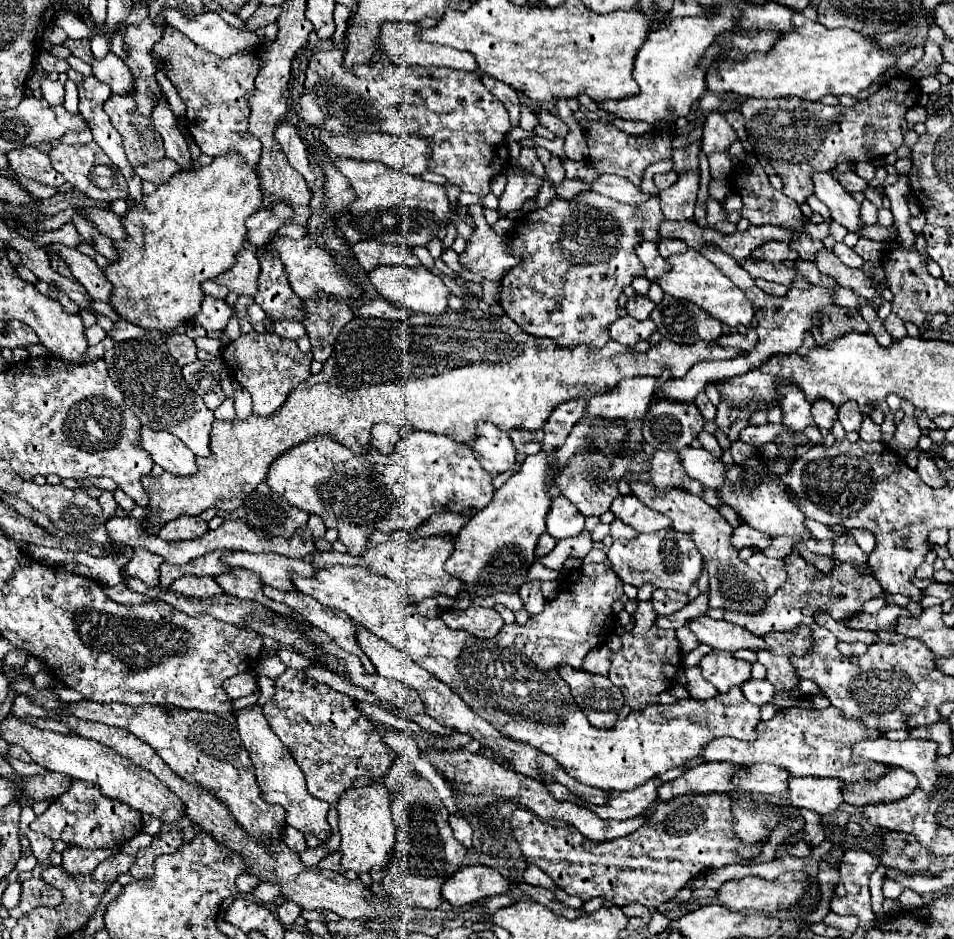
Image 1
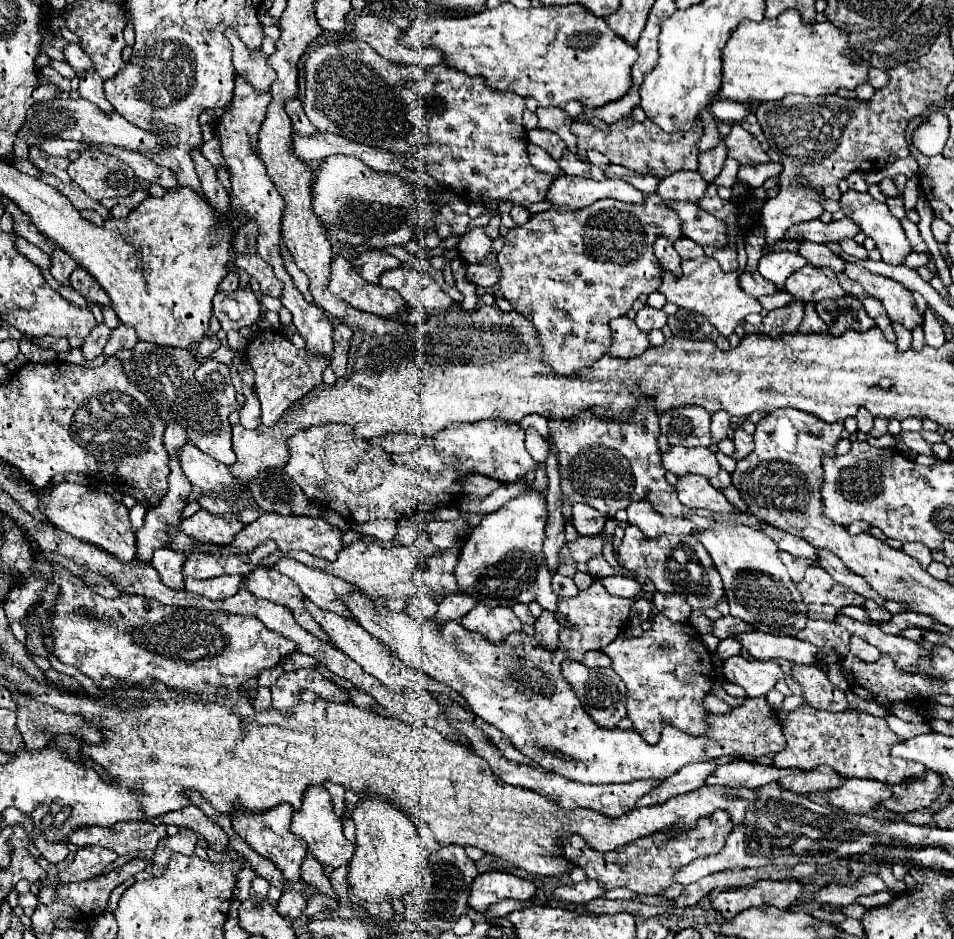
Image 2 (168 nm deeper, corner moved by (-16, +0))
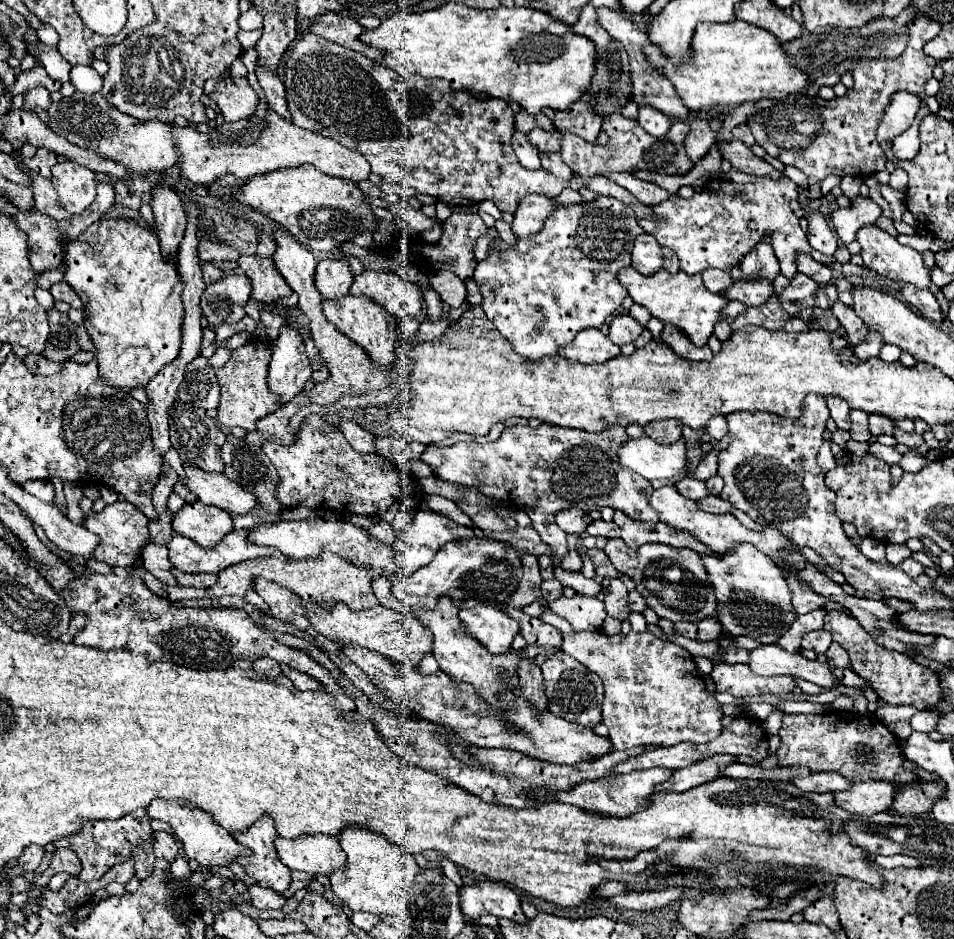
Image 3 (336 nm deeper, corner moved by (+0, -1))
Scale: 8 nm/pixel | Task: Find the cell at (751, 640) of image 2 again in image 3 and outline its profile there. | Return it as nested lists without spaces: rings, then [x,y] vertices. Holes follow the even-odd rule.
[[[760,644],[756,650],[750,652],[748,666],[762,676],[788,674],[824,686],[826,690],[836,686],[836,680],[826,664],[812,662],[802,656],[802,652],[788,652],[778,644]]]

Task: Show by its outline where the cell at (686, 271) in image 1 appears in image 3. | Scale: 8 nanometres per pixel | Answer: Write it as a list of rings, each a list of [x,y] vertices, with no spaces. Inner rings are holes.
[[[628,266],[620,272],[620,282],[628,288],[628,292],[636,304],[646,306],[648,312],[652,316],[656,316],[658,320],[678,326],[696,346],[704,346],[708,342],[710,334],[714,332],[714,324],[716,324],[720,312],[728,306],[728,298],[724,298],[720,294],[712,294],[704,286],[702,274],[690,276],[684,270],[680,270],[678,274],[670,274],[668,270],[662,268],[652,276],[644,276],[636,268]]]

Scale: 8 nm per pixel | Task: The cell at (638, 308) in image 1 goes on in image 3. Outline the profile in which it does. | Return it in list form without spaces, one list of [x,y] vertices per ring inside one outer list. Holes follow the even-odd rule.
[[[624,314],[624,316],[616,316],[610,324],[610,340],[618,346],[622,344],[628,344],[628,342],[634,342],[640,334],[644,332],[644,326],[640,322],[636,322],[632,316]]]

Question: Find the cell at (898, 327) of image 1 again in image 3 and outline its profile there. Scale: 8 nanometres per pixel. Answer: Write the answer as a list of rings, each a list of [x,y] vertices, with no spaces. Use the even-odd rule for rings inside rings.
[[[870,332],[870,334],[868,334],[868,340],[864,340],[864,342],[860,342],[860,344],[856,346],[856,356],[858,356],[860,360],[868,360],[868,358],[872,358],[872,356],[878,356],[878,352],[880,352],[882,346],[884,346],[882,336],[880,336],[878,332]]]

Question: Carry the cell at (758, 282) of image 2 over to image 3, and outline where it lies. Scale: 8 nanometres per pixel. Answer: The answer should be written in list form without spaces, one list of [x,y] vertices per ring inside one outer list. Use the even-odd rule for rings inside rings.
[[[716,268],[704,270],[702,278],[704,278],[706,288],[708,288],[710,292],[714,292],[714,294],[722,294],[724,290],[728,290],[728,288],[734,284],[734,280],[732,280],[732,276],[730,276],[728,272],[716,270]]]

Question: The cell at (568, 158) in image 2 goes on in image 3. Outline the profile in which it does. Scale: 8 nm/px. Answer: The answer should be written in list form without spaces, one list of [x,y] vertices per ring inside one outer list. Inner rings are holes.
[[[540,154],[540,160],[542,160],[542,168],[552,172],[554,176],[562,178],[562,180],[570,180],[574,176],[574,172],[570,170],[570,166],[566,166],[560,158],[560,154]]]

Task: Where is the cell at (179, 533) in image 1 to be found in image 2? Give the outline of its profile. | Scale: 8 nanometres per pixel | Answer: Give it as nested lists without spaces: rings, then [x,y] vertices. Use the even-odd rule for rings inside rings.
[[[204,509],[196,511],[192,517],[186,517],[180,529],[202,543],[228,545],[238,535],[244,525],[238,521],[238,511],[230,511],[228,515],[212,515]]]

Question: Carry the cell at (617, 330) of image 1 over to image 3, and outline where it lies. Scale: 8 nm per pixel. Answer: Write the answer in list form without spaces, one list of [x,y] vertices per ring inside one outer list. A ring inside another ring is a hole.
[[[586,328],[580,332],[568,348],[562,348],[562,356],[574,362],[608,362],[616,356],[620,356],[620,346],[616,346],[602,330],[598,328]]]

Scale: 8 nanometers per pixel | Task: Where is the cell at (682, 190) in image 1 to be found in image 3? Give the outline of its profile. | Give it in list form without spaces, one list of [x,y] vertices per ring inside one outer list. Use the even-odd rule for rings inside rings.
[[[704,118],[694,120],[690,124],[690,134],[684,140],[684,148],[686,148],[688,158],[692,162],[702,160],[714,144],[716,144],[716,134],[710,130],[708,120],[704,120]]]

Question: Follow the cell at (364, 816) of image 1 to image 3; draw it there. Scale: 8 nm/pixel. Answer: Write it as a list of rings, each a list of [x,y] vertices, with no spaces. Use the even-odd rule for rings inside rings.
[[[346,826],[340,834],[338,834],[338,842],[342,846],[342,850],[346,852],[346,866],[332,872],[330,882],[332,882],[332,892],[336,898],[344,900],[354,912],[372,912],[372,914],[390,914],[396,916],[400,912],[406,910],[408,906],[408,894],[410,894],[410,886],[416,878],[416,874],[420,872],[414,854],[408,854],[406,848],[396,848],[396,844],[392,844],[384,834],[372,832],[364,826]]]

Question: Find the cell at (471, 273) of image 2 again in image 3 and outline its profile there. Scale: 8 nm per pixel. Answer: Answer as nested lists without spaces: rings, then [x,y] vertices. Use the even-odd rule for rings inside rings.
[[[446,270],[430,274],[430,286],[440,294],[442,302],[450,308],[458,308],[466,300],[466,286],[464,282]]]

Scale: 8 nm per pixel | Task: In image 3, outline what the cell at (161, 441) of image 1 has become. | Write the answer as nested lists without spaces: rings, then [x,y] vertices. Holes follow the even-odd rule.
[[[184,464],[184,484],[198,496],[200,502],[218,506],[230,514],[248,514],[256,506],[256,496],[244,492],[240,484],[232,482],[224,474],[204,472]]]

